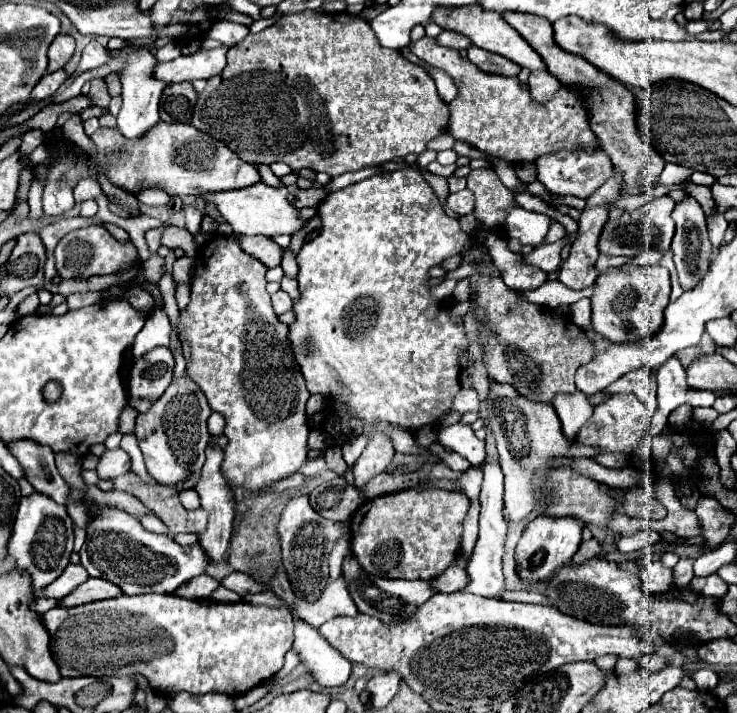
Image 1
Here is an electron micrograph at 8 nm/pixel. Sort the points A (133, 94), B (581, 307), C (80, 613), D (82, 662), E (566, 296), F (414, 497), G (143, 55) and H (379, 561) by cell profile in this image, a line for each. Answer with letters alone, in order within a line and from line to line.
A G
B
C D
E
F H

